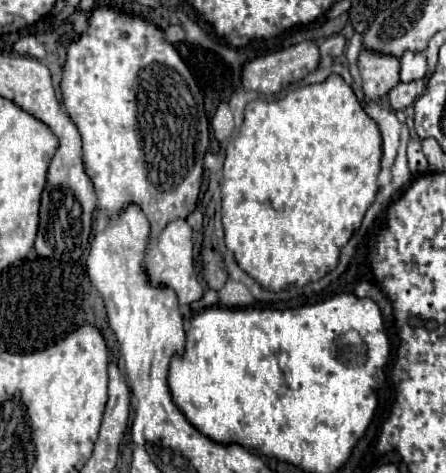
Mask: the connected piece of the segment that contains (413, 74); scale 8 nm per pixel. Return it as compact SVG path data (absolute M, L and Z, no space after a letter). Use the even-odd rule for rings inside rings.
M407 50L401 56L401 82L411 82L423 78L427 72L427 60L423 52Z

